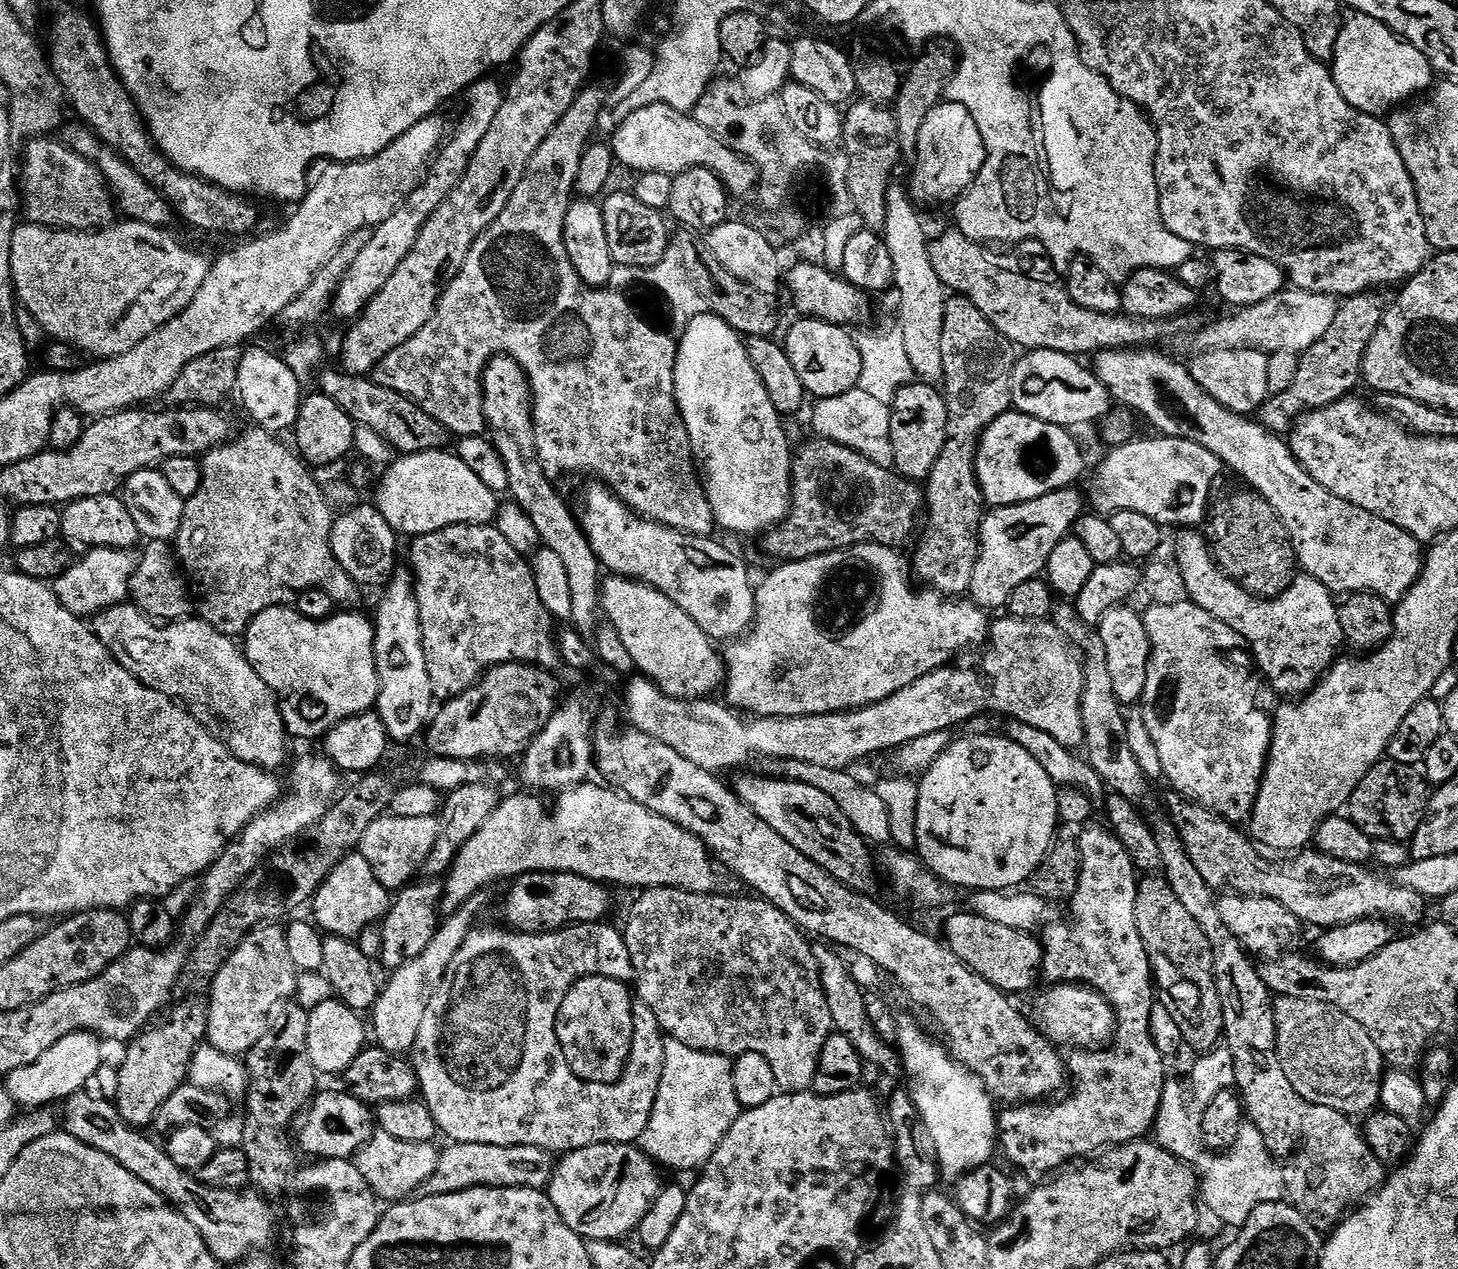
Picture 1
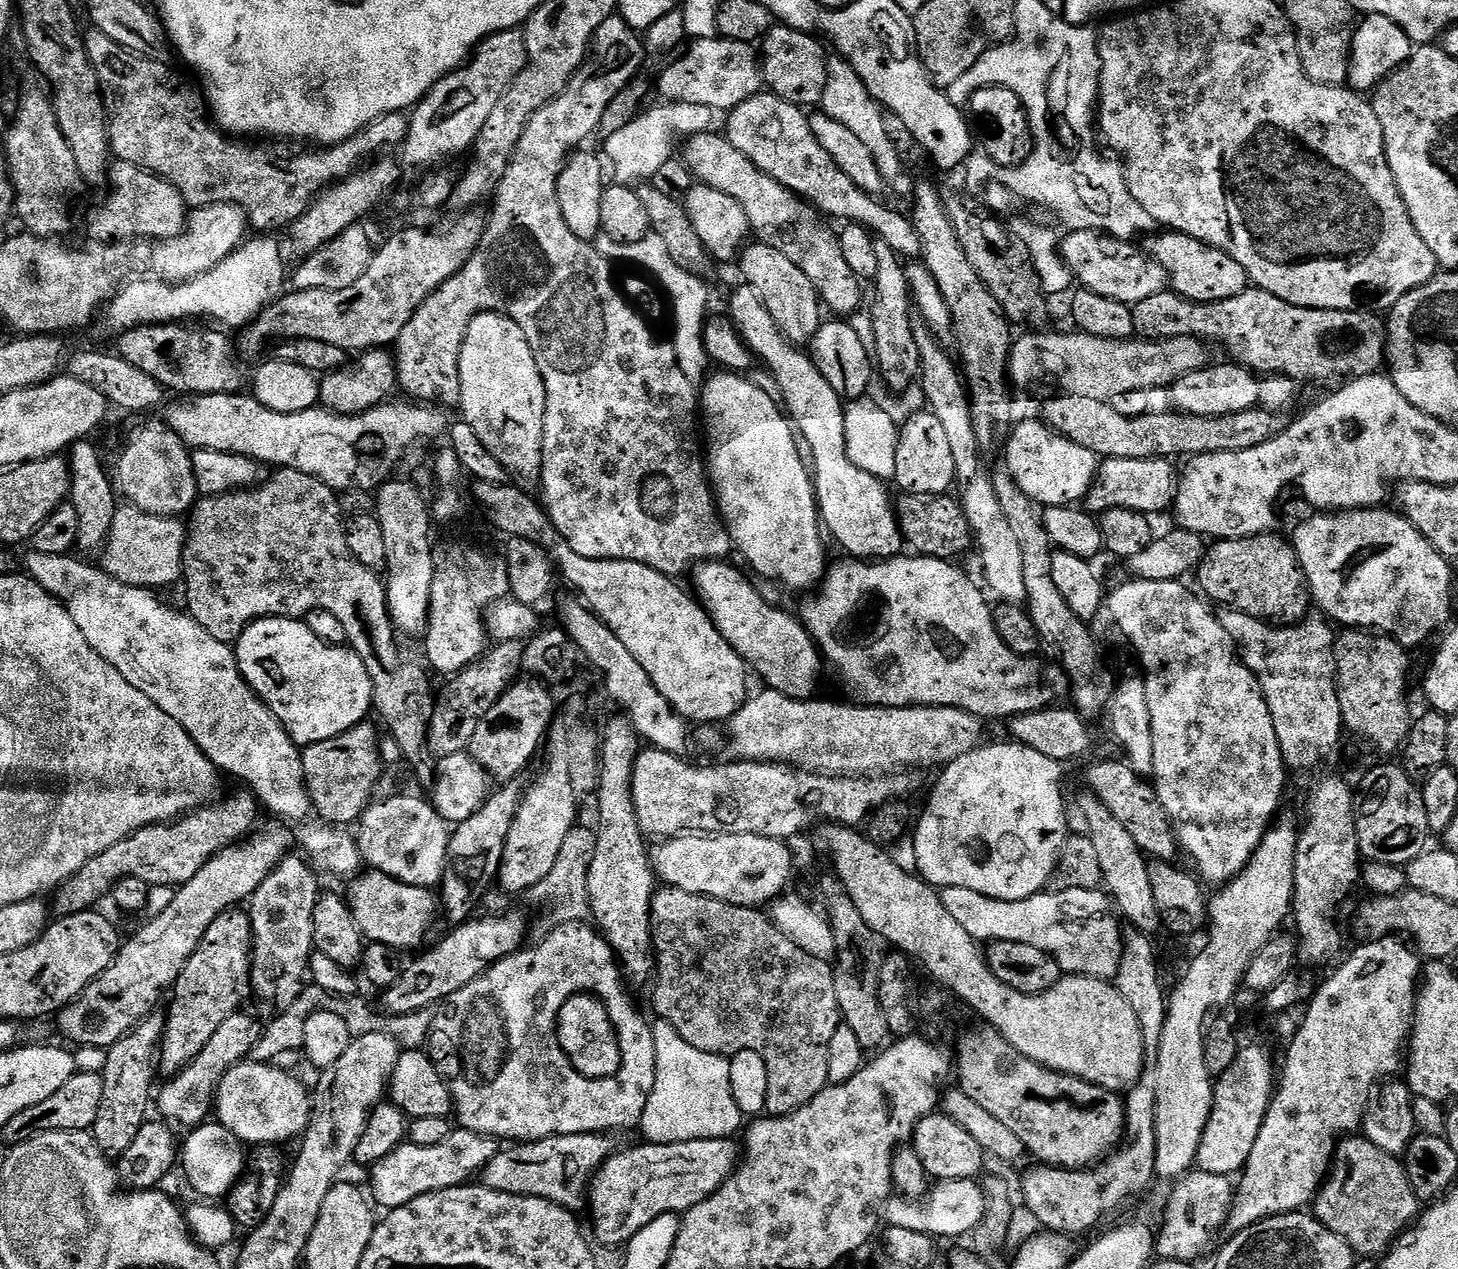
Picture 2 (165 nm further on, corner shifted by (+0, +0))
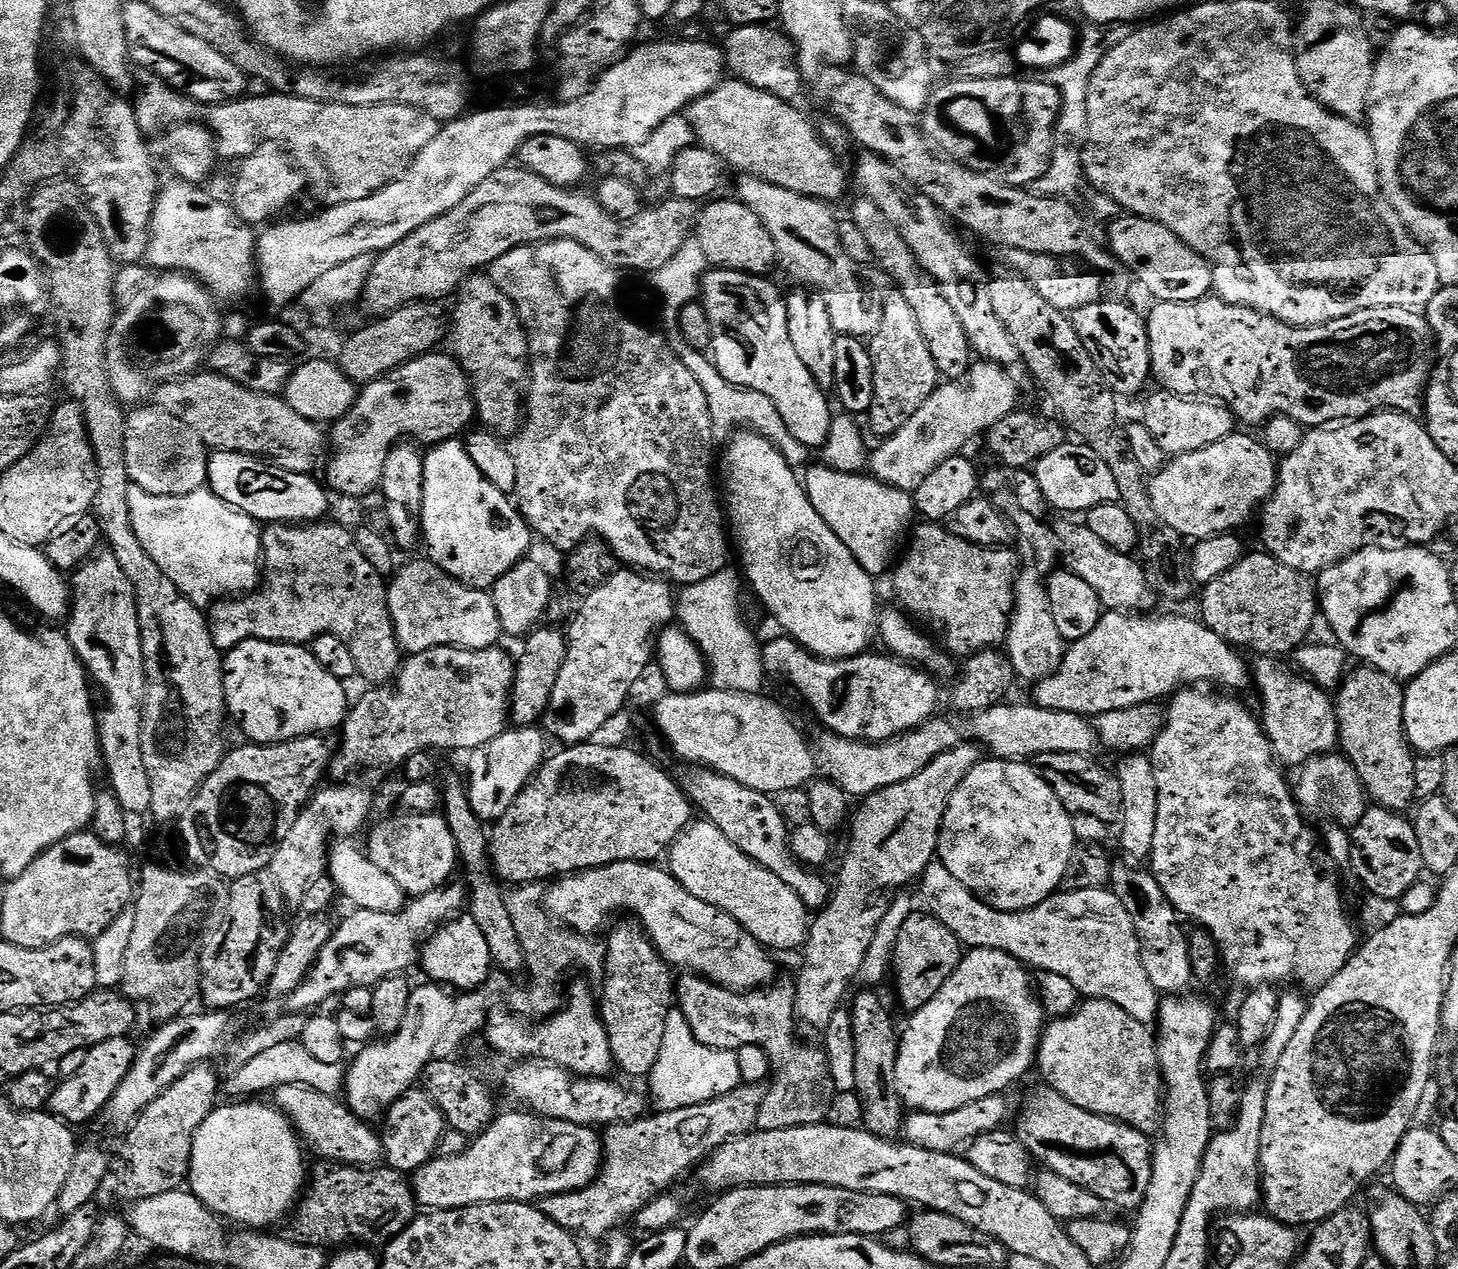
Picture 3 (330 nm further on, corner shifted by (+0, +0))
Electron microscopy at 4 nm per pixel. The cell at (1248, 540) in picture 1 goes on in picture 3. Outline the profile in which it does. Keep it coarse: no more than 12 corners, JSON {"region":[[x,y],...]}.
{"region":[[1249,551],[1203,585],[1202,620],[1291,653],[1318,620],[1295,564]]}

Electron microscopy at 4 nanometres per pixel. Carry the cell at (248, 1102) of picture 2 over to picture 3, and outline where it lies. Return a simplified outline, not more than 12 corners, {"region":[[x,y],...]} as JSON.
{"region":[[283,1084],[275,1105],[331,1161],[376,1166],[381,1133],[343,1099]]}

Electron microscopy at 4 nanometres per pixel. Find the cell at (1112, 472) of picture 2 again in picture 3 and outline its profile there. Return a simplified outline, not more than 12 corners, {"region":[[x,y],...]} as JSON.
{"region":[[1233,434],[1148,480],[1185,538],[1240,530],[1276,489],[1263,439]]}

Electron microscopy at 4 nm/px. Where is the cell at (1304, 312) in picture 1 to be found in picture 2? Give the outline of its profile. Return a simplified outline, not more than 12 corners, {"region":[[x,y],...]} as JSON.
{"region":[[1079,330],[1017,335],[1017,389],[1111,402],[1167,389],[1210,364],[1209,345],[1103,340]]}

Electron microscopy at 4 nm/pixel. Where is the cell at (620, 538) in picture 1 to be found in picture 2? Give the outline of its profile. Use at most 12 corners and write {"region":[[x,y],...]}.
{"region":[[724,560],[690,573],[714,626],[773,692],[810,700],[822,653]]}

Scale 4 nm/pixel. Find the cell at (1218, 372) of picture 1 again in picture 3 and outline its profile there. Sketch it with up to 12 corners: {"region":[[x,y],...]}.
{"region":[[1156,390],[1142,421],[1168,458],[1237,431],[1228,405]]}

